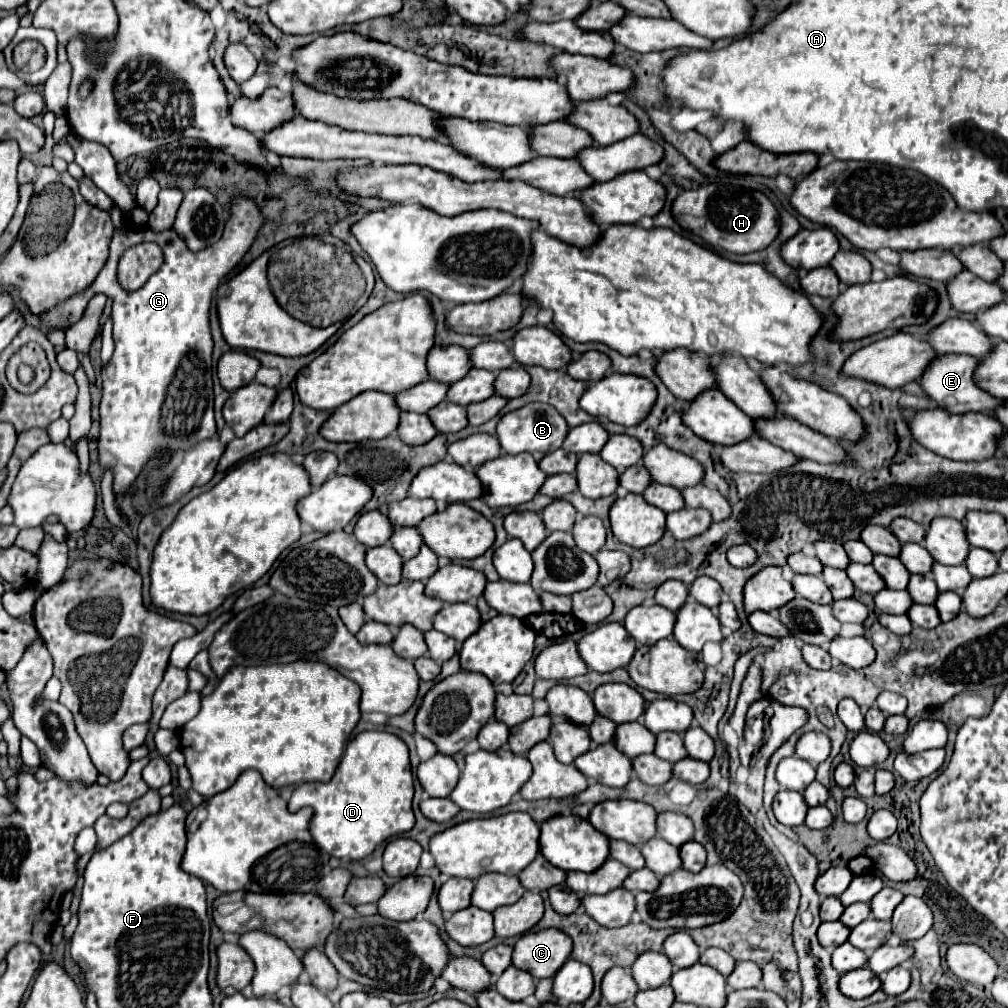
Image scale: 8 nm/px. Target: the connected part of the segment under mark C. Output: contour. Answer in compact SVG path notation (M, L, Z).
M558 929L526 933L514 945L512 963L536 979L550 979L570 959L572 949L572 939Z

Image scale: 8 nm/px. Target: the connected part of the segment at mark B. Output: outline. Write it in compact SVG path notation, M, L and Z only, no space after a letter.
M528 403L522 409L506 413L500 419L498 429L496 429L496 437L498 437L504 453L518 455L518 453L528 451L536 457L536 461L540 461L546 453L560 449L566 435L568 435L568 425L566 425L564 417L560 413L556 413L556 409L552 409L552 405L544 405L544 403Z

